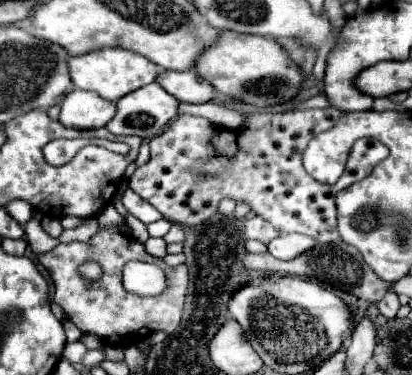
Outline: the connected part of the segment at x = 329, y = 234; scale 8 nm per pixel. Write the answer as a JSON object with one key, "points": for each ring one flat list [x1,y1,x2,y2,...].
{"points":[[331,107,289,111,287,115,255,113,247,115,239,129,223,129,203,117,179,115,161,135,149,141,151,157,135,169,129,187,149,201,167,221,181,225,207,221,217,211,221,197,233,197,235,201,247,201,257,215,273,223,281,233,301,233,319,245,337,243,335,193,367,177,373,167,389,155,389,149,377,139,357,139,349,153,345,173,335,185,311,181,311,175,303,169,301,155,307,143,319,131,327,131,341,113,343,111,333,111]]}

